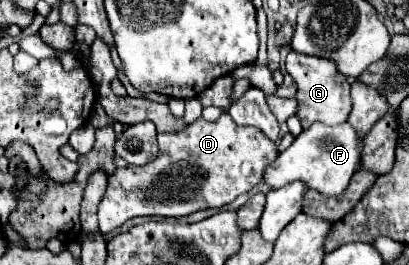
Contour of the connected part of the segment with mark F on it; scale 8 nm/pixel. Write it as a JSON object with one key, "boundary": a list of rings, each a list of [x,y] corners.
{"boundary":[[[348,122],[338,126],[324,126],[314,124],[306,130],[302,130],[294,142],[278,154],[278,158],[264,168],[264,184],[270,190],[282,188],[290,182],[304,182],[306,188],[312,188],[320,192],[322,196],[340,196],[346,190],[346,184],[350,182],[350,176],[360,168],[360,142],[354,132],[354,128],[348,126]]]}

